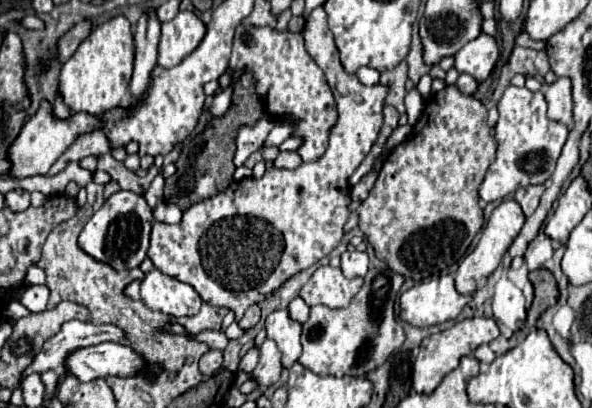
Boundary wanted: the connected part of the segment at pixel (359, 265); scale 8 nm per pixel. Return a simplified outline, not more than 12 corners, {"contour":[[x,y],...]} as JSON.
{"contour":[[367,252],[341,254],[341,270],[347,278],[367,274]]}

